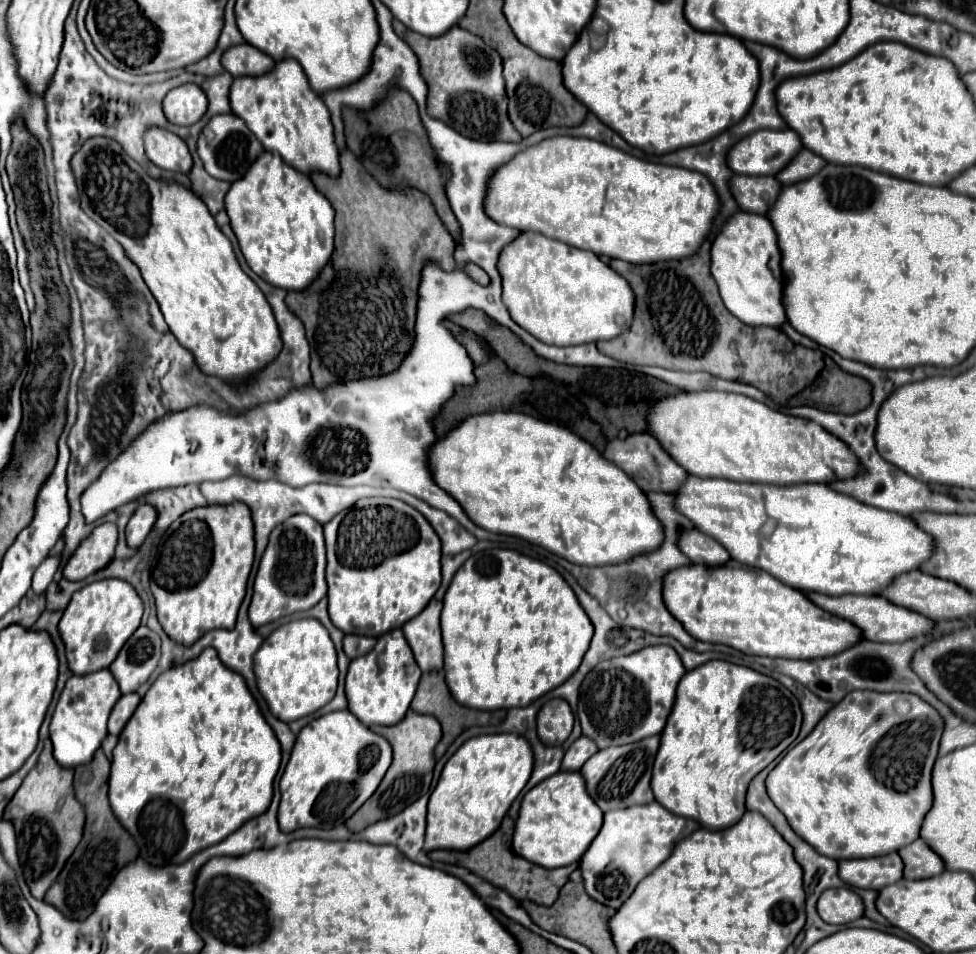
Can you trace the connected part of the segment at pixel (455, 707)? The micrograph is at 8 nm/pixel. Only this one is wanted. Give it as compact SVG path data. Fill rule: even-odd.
M433 670L433 672L427 672L427 674L421 676L417 694L415 694L413 702L411 702L411 710L415 710L417 714L431 714L431 716L435 716L435 718L441 722L441 726L443 726L443 738L441 738L441 742L439 742L437 748L435 748L435 758L437 758L437 760L445 754L445 750L449 748L449 744L451 744L465 728L475 726L475 724L485 726L485 724L489 722L489 712L477 712L477 710L471 710L471 708L463 708L463 706L459 706L459 704L451 698L449 688L447 688L447 684L445 684L443 670Z

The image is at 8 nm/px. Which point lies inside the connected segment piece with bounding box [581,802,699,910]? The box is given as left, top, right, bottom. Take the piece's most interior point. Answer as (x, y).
(632, 842)

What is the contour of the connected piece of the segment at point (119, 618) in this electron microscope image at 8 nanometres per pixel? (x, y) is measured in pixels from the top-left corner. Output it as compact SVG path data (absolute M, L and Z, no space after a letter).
M99 580L75 592L59 622L59 634L65 644L65 656L71 672L83 676L101 668L109 668L127 638L139 628L141 616L141 598L137 596L135 588L125 580Z

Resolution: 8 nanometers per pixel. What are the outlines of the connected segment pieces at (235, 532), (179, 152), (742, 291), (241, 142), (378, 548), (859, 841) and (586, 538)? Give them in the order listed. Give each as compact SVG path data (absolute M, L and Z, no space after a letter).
M233 502L231 506L211 504L205 508L193 508L169 526L159 562L151 574L151 592L155 596L159 624L173 642L181 646L191 646L209 630L231 630L235 626L237 610L243 602L247 578L253 566L253 552L255 540L251 510L247 510L247 506L243 506L241 502Z
M159 128L147 130L145 154L155 166L165 170L179 170L181 174L189 174L193 166L187 144L179 136L167 130L159 130Z
M751 212L735 214L715 236L711 246L711 274L719 286L723 304L743 324L781 328L787 322L781 260L775 228L765 216Z
M219 114L211 118L209 124L201 130L197 142L197 154L203 160L207 174L211 174L217 180L233 184L241 180L247 174L247 170L253 166L253 162L263 154L263 146L255 138L255 134L251 134L251 130L241 118L237 118L235 114Z
M361 498L323 526L328 614L343 634L383 636L417 616L441 584L441 540L427 518L395 498Z
M853 690L839 704L835 704L825 714L825 718L819 722L819 726L815 726L815 730L803 742L799 742L795 748L791 748L783 756L783 760L769 772L769 776L767 776L767 794L769 794L771 802L783 812L783 816L789 822L789 826L803 840L807 840L819 854L823 854L827 858L835 860L873 858L873 856L883 856L883 854L897 852L903 846L907 846L907 844L911 844L911 842L915 842L919 838L921 822L923 822L925 814L929 812L929 808L931 808L931 802L933 802L931 768L933 768L933 762L937 758L941 732L943 732L943 718L939 716L939 712L933 706L929 706L927 702L923 702L915 694L901 694L901 692L881 694L881 692L859 692L859 690Z
M495 412L495 414L479 414L479 416L471 416L465 422L461 422L455 430L451 430L443 440L439 440L439 446L435 446L435 450L431 452L431 472L435 474L435 482L439 482L439 486L443 486L443 490L447 490L455 500L459 500L459 504L463 506L463 510L467 510L467 516L481 528L489 530L489 532L497 532L497 534L507 534L507 536L517 536L523 538L531 544L537 544L565 560L569 560L571 564L579 564L579 566L615 566L615 564L623 564L635 556L641 554L651 554L655 550L661 548L663 540L665 540L665 532L663 532L663 524L659 524L659 518L655 516L651 504L647 502L645 492L623 472L619 470L617 464L613 464L611 460L607 462L607 458L589 442L585 442L581 436L573 434L571 430L551 424L551 422L543 422L537 420L533 416L527 414L519 414L519 412Z

